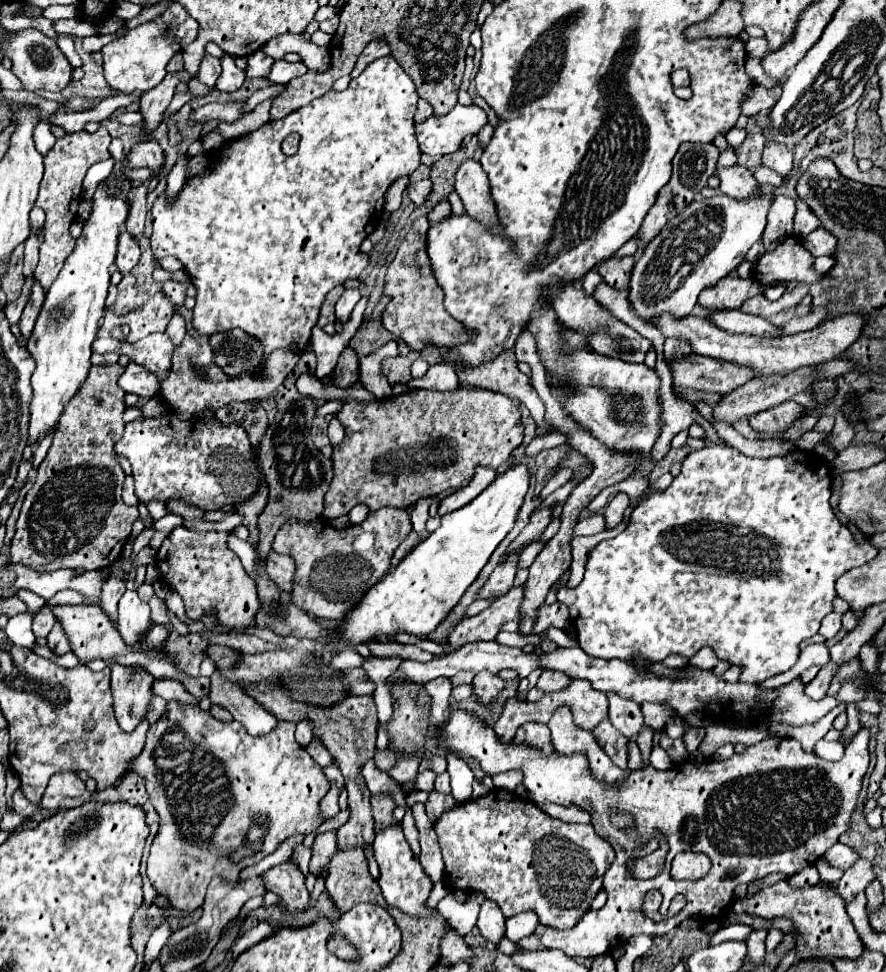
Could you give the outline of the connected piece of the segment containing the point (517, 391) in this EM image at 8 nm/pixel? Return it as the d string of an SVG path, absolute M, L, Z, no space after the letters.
M507 349L503 353L499 353L493 361L489 363L481 363L477 367L467 367L467 365L455 365L455 373L461 381L461 385L469 385L469 387L481 387L481 389L489 389L489 391L497 391L497 393L505 393L513 399L519 399L529 411L531 411L531 417L535 419L535 423L543 429L543 431L551 431L549 425L545 423L543 415L545 415L545 405L543 401L537 397L537 391L533 389L531 381L529 381L529 375L523 375L517 367L517 357L513 353L513 349Z

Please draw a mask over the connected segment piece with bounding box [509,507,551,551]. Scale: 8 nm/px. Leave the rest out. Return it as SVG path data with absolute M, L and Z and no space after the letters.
M551 507L547 509L541 509L537 513L531 515L527 527L521 531L521 535L515 539L515 543L509 547L509 551L513 551L515 547L521 547L523 543L529 543L529 541L539 541L541 539L541 533L543 529L549 525L549 519L551 519Z

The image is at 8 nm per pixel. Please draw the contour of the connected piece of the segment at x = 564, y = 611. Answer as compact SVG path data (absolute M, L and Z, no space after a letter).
M555 601L551 605L543 603L537 609L537 619L535 619L535 625L533 625L531 633L541 633L547 627L567 629L567 625L569 625L569 609L567 609L567 605L563 605L559 601Z

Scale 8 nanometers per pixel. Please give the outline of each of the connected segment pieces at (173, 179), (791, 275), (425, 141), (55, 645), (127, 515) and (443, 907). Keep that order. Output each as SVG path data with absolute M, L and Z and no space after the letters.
M186 154L182 155L176 164L173 166L170 174L167 176L167 197L168 199L173 199L175 195L181 190L183 187L183 183L185 183L186 179L186 169L187 165L190 161L190 157Z
M787 237L777 245L777 249L761 255L755 263L753 275L763 285L771 285L775 281L815 283L821 277L813 269L813 255L797 237Z
M455 105L447 115L431 115L415 127L421 153L441 157L459 149L467 135L477 135L489 123L487 113L477 105Z
M59 621L55 623L55 627L53 627L53 631L49 633L47 641L49 641L49 643L47 643L47 645L49 645L49 649L51 649L51 651L55 651L57 655L63 655L63 653L71 651L71 643L69 643L67 633L63 631L63 627L61 627L61 623L59 623Z
M117 363L117 365L103 365L103 367L91 367L89 371L89 377L85 379L85 383L81 385L79 393L71 399L71 403L65 407L65 413L61 415L61 421L57 425L57 431L55 431L55 437L53 437L53 445L47 453L47 457L43 459L43 463L39 465L37 469L37 479L33 483L33 487L29 489L29 493L25 495L25 501L23 501L23 507L21 507L21 515L19 515L19 521L17 521L17 531L15 531L15 537L11 541L11 561L13 563L19 563L19 565L25 565L37 573L47 573L47 571L55 571L55 569L63 569L63 567L73 567L71 563L85 563L87 569L91 569L89 565L95 565L95 563L115 563L119 559L119 553L123 549L123 545L127 543L129 539L129 533L131 533L131 525L133 521L139 519L139 509L137 507L129 507L121 501L121 487L123 487L123 479L125 479L125 473L121 469L121 465L115 461L113 457L113 445L119 441L119 437L123 435L123 429L125 429L125 421L123 421L123 411L125 411L125 403L123 403L123 389L117 385L117 379L119 375L123 373L125 369Z
M471 891L469 899L465 903L459 903L451 895L447 895L445 899L439 901L437 909L441 911L441 915L445 915L445 919L455 929L459 929L459 935L467 935L473 929L473 925L477 923L477 915L479 915L481 903L485 899L487 897L483 893L479 893L479 891Z

